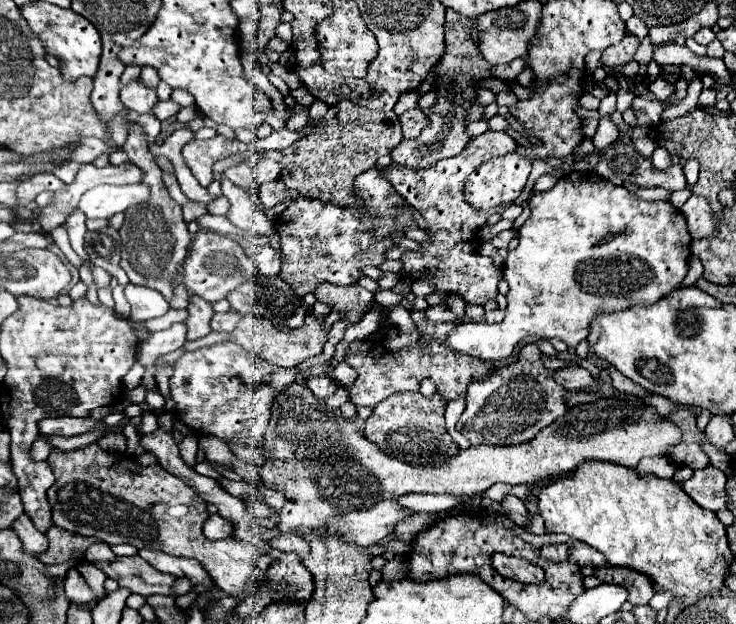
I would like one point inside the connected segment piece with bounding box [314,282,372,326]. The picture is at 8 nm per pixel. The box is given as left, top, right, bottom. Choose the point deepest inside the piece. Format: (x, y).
(354, 301)

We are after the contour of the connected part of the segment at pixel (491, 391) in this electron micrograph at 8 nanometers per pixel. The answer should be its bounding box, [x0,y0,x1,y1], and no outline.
[460,344,566,444]

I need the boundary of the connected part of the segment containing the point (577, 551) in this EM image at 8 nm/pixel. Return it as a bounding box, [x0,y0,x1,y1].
[568,542,606,568]

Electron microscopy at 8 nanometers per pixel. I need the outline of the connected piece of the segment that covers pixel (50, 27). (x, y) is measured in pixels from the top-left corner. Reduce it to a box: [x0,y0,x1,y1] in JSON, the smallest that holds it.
[20,2,102,80]

